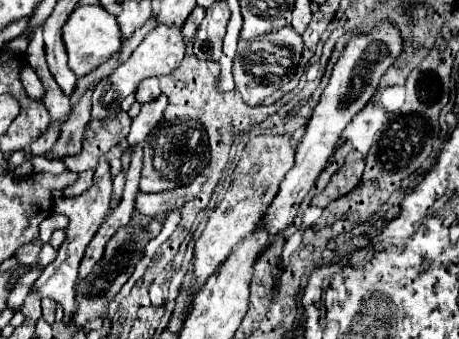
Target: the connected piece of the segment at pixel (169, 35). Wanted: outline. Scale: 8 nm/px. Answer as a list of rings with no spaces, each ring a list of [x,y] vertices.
[[[159,25],[155,31],[147,33],[143,43],[133,51],[133,55],[123,63],[119,65],[107,79],[103,79],[95,91],[93,91],[93,97],[91,97],[91,103],[93,103],[93,111],[91,111],[91,121],[95,119],[107,119],[107,117],[113,117],[121,111],[121,101],[127,97],[127,95],[135,95],[139,83],[147,77],[159,77],[159,75],[169,75],[173,73],[179,63],[183,61],[185,57],[185,41],[181,37],[181,31],[177,27],[167,27],[167,25]]]

